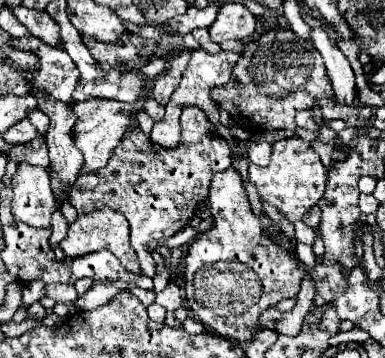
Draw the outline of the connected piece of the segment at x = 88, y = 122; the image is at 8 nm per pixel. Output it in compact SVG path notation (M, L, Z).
M91 97L85 101L77 101L73 105L73 111L77 115L77 123L73 127L73 137L75 137L75 145L83 151L85 155L85 163L83 163L83 171L97 171L101 167L107 165L107 161L111 159L111 151L117 147L117 143L123 139L123 135L127 133L129 125L131 125L131 115L133 115L133 105L131 103L123 103L117 99L99 99L99 97Z

